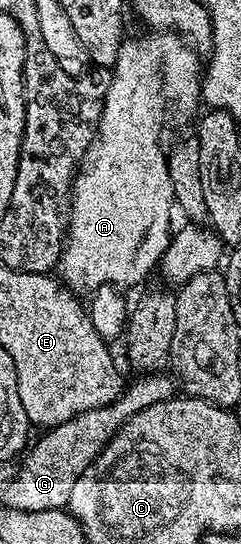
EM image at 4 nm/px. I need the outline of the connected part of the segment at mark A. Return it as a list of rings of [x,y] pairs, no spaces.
[[[144,32],[141,38],[125,37],[124,43],[118,48],[118,60],[111,67],[112,79],[108,82],[108,91],[102,97],[102,113],[98,123],[98,137],[86,151],[86,157],[82,165],[77,169],[76,176],[72,180],[72,192],[70,195],[70,209],[68,212],[68,229],[60,251],[58,263],[58,278],[76,296],[91,295],[99,286],[136,286],[148,273],[155,271],[160,264],[160,258],[166,252],[168,240],[174,233],[172,226],[172,210],[174,214],[174,199],[172,196],[172,181],[168,171],[168,156],[165,147],[160,147],[160,133],[164,130],[164,121],[168,113],[177,106],[180,110],[192,110],[202,102],[202,60],[201,57],[175,32]]]

